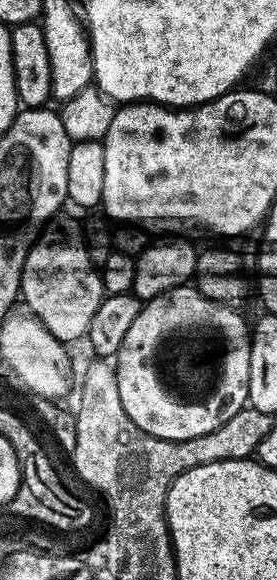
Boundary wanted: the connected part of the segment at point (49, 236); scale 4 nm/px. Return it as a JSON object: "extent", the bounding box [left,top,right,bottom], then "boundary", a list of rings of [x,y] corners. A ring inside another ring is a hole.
{"extent":[20,225,106,343],"boundary":[[[61,225],[58,229],[53,227],[46,228],[44,232],[34,241],[32,249],[30,249],[25,266],[21,272],[21,292],[20,300],[25,301],[24,308],[28,310],[32,316],[40,321],[43,327],[47,327],[47,331],[51,331],[51,335],[55,335],[55,339],[72,343],[88,334],[91,327],[91,318],[95,315],[95,310],[99,308],[101,298],[106,296],[105,288],[101,285],[101,275],[98,266],[94,265],[89,259],[89,253],[85,249],[85,238],[82,230],[77,229],[73,225]]]}

